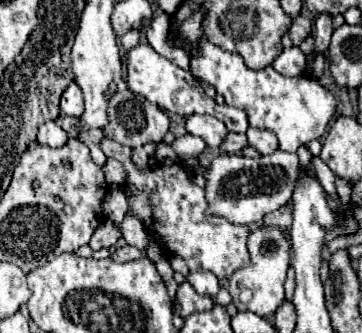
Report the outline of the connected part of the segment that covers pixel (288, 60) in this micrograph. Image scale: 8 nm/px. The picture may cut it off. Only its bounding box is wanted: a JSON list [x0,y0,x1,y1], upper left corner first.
[272,46,306,76]

